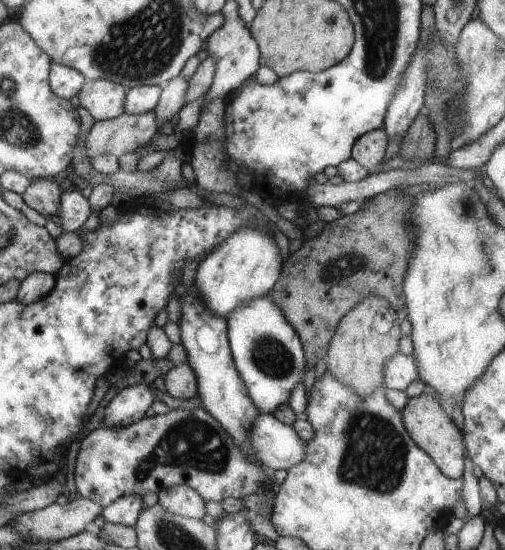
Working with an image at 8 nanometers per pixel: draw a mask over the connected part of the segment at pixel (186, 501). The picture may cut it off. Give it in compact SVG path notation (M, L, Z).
M178 484L159 491L159 501L170 513L202 520L205 499L190 485Z

